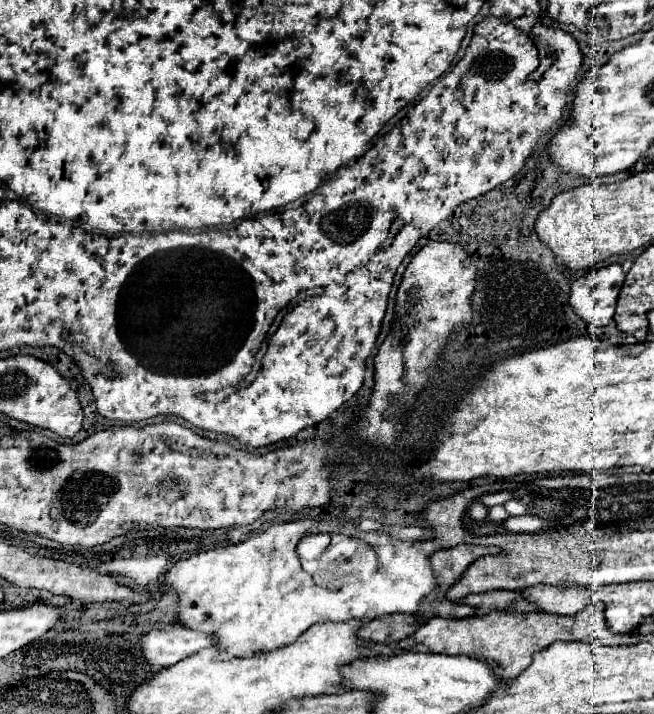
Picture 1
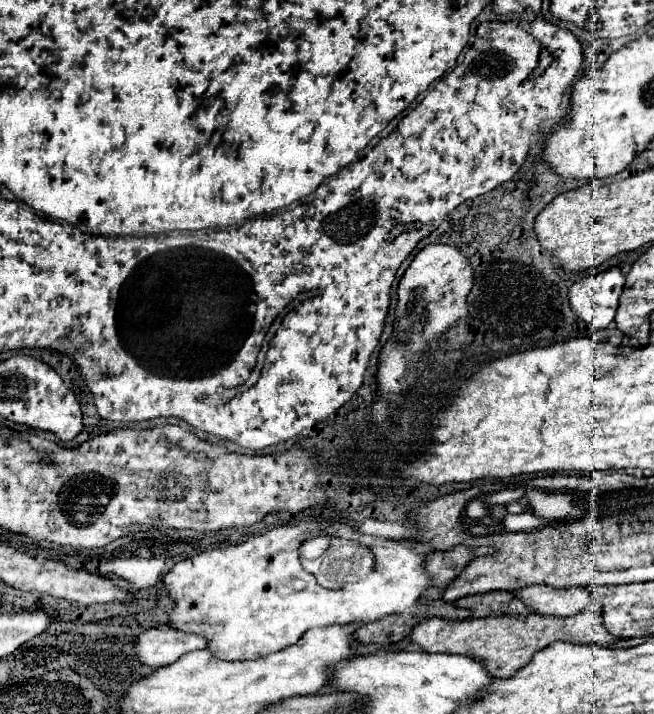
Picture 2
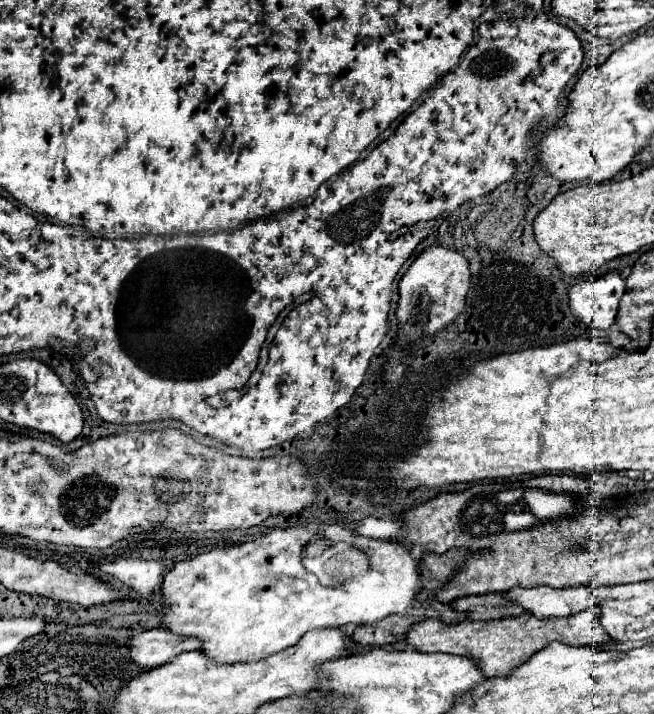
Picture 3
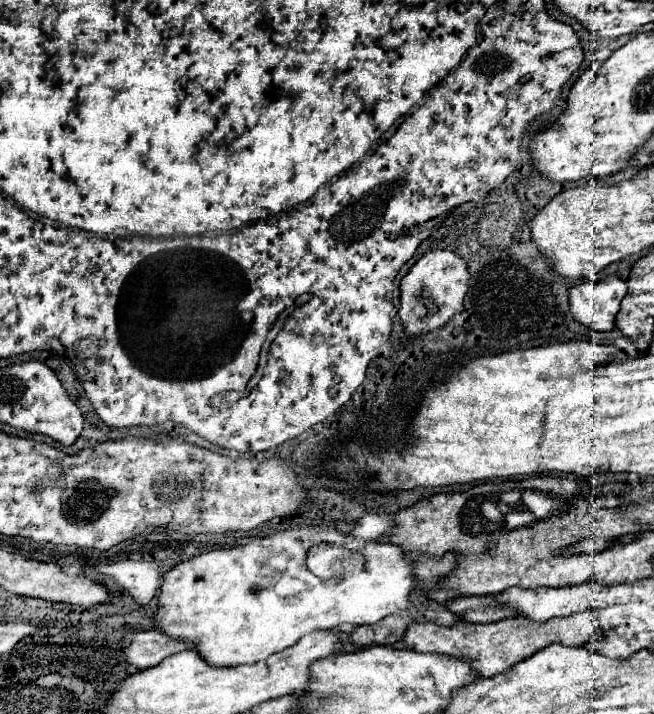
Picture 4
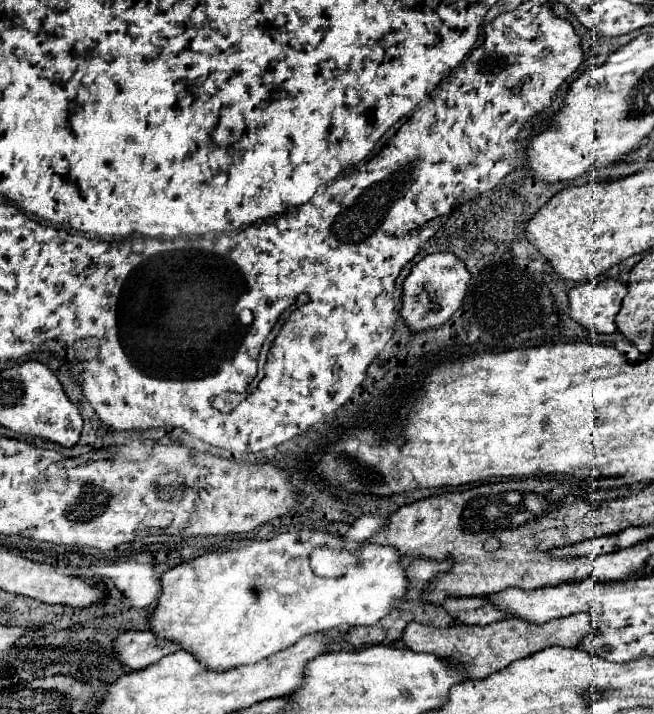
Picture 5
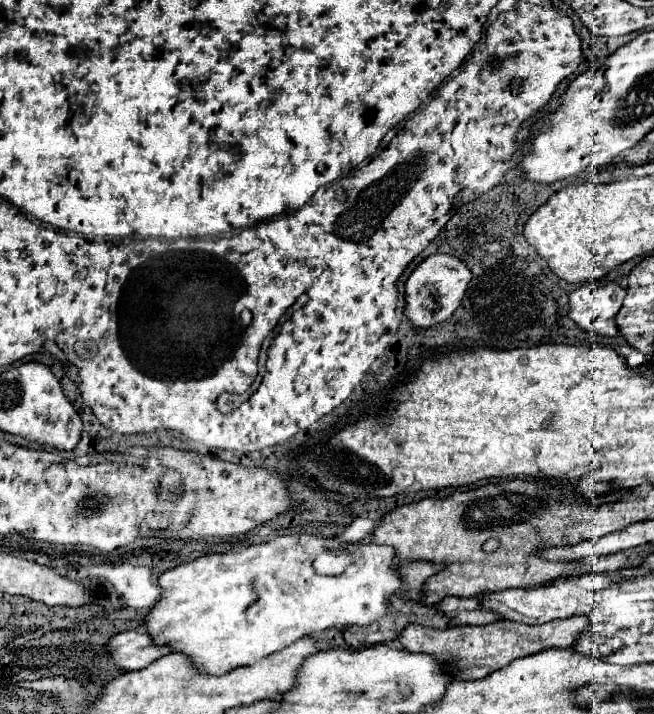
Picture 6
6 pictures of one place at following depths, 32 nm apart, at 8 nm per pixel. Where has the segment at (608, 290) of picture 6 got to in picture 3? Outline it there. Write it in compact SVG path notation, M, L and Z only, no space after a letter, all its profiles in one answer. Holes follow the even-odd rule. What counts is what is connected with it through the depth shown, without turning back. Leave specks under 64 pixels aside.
M610 272L602 278L584 280L570 288L572 314L596 330L606 330L614 324L618 302L626 292L624 278L618 272Z

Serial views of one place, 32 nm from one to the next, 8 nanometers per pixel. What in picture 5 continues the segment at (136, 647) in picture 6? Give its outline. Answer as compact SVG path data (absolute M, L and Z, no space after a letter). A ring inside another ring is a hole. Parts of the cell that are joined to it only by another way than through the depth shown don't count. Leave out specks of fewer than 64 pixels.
M124 632L114 640L116 658L132 670L142 670L176 650L180 648L174 642L160 640L152 632Z

